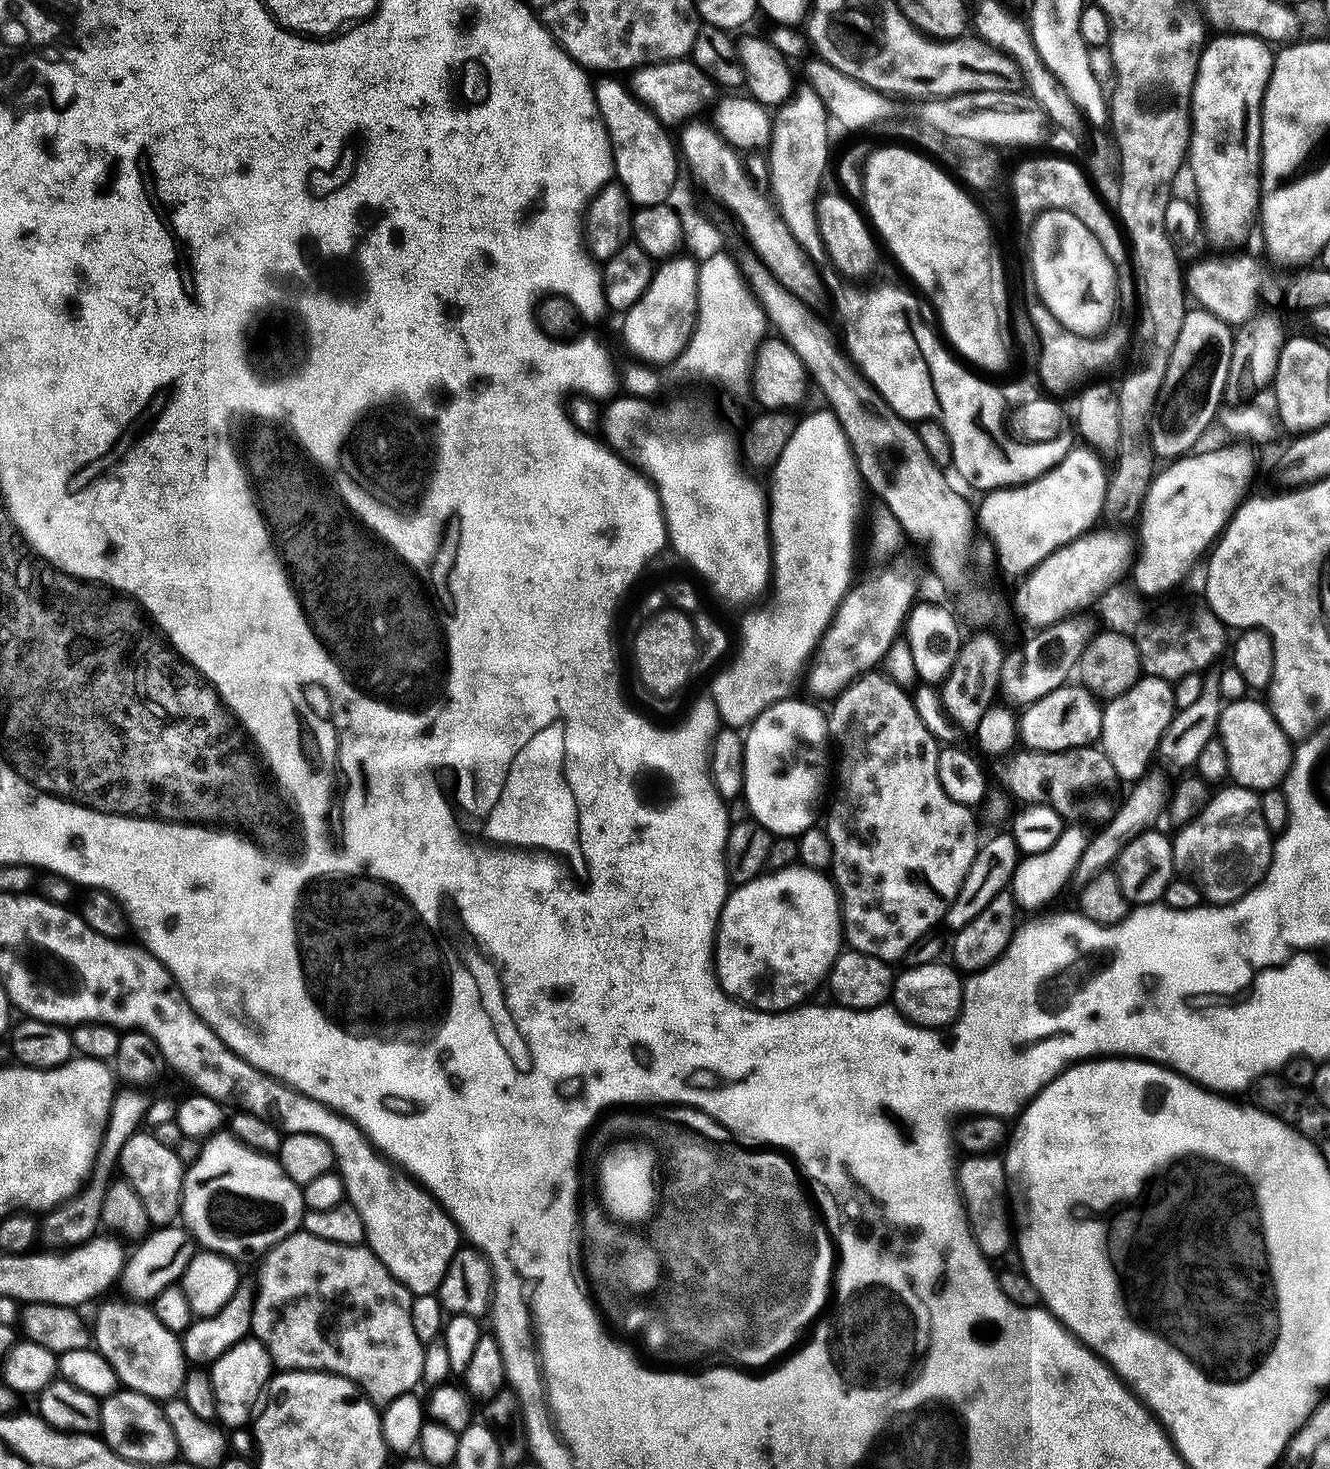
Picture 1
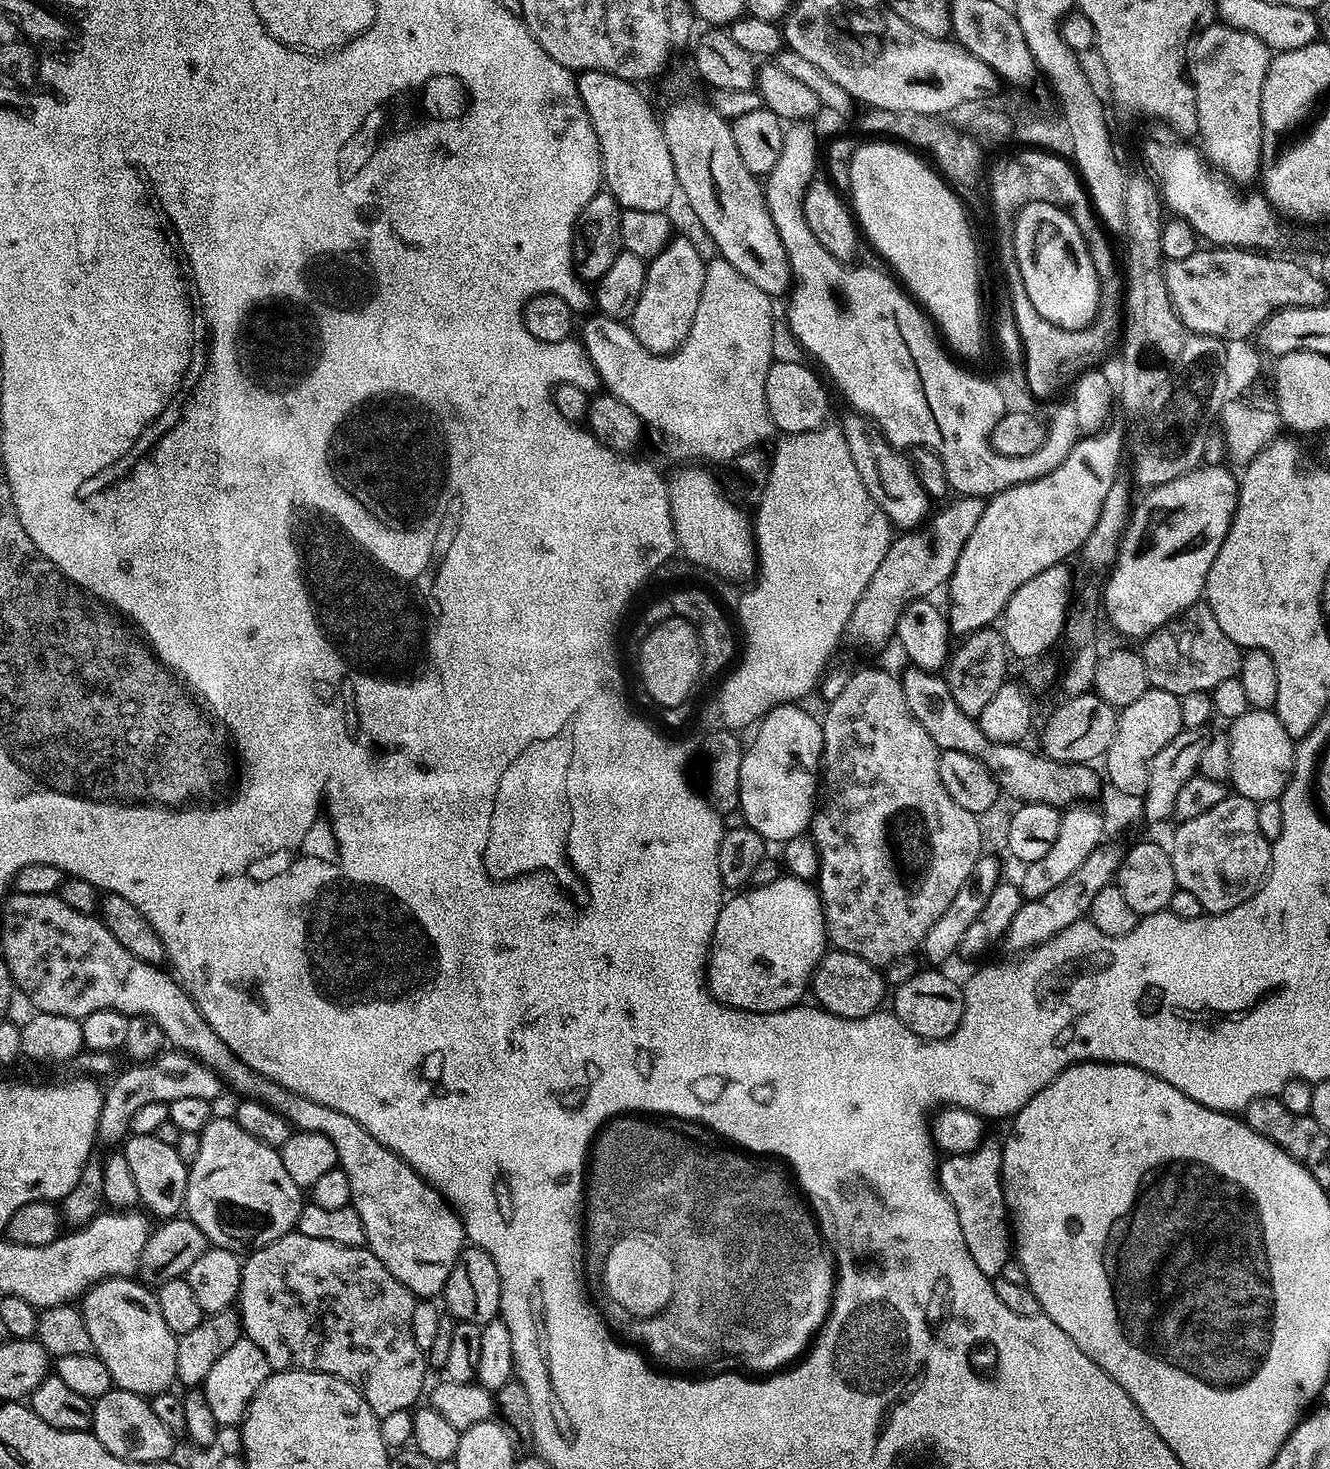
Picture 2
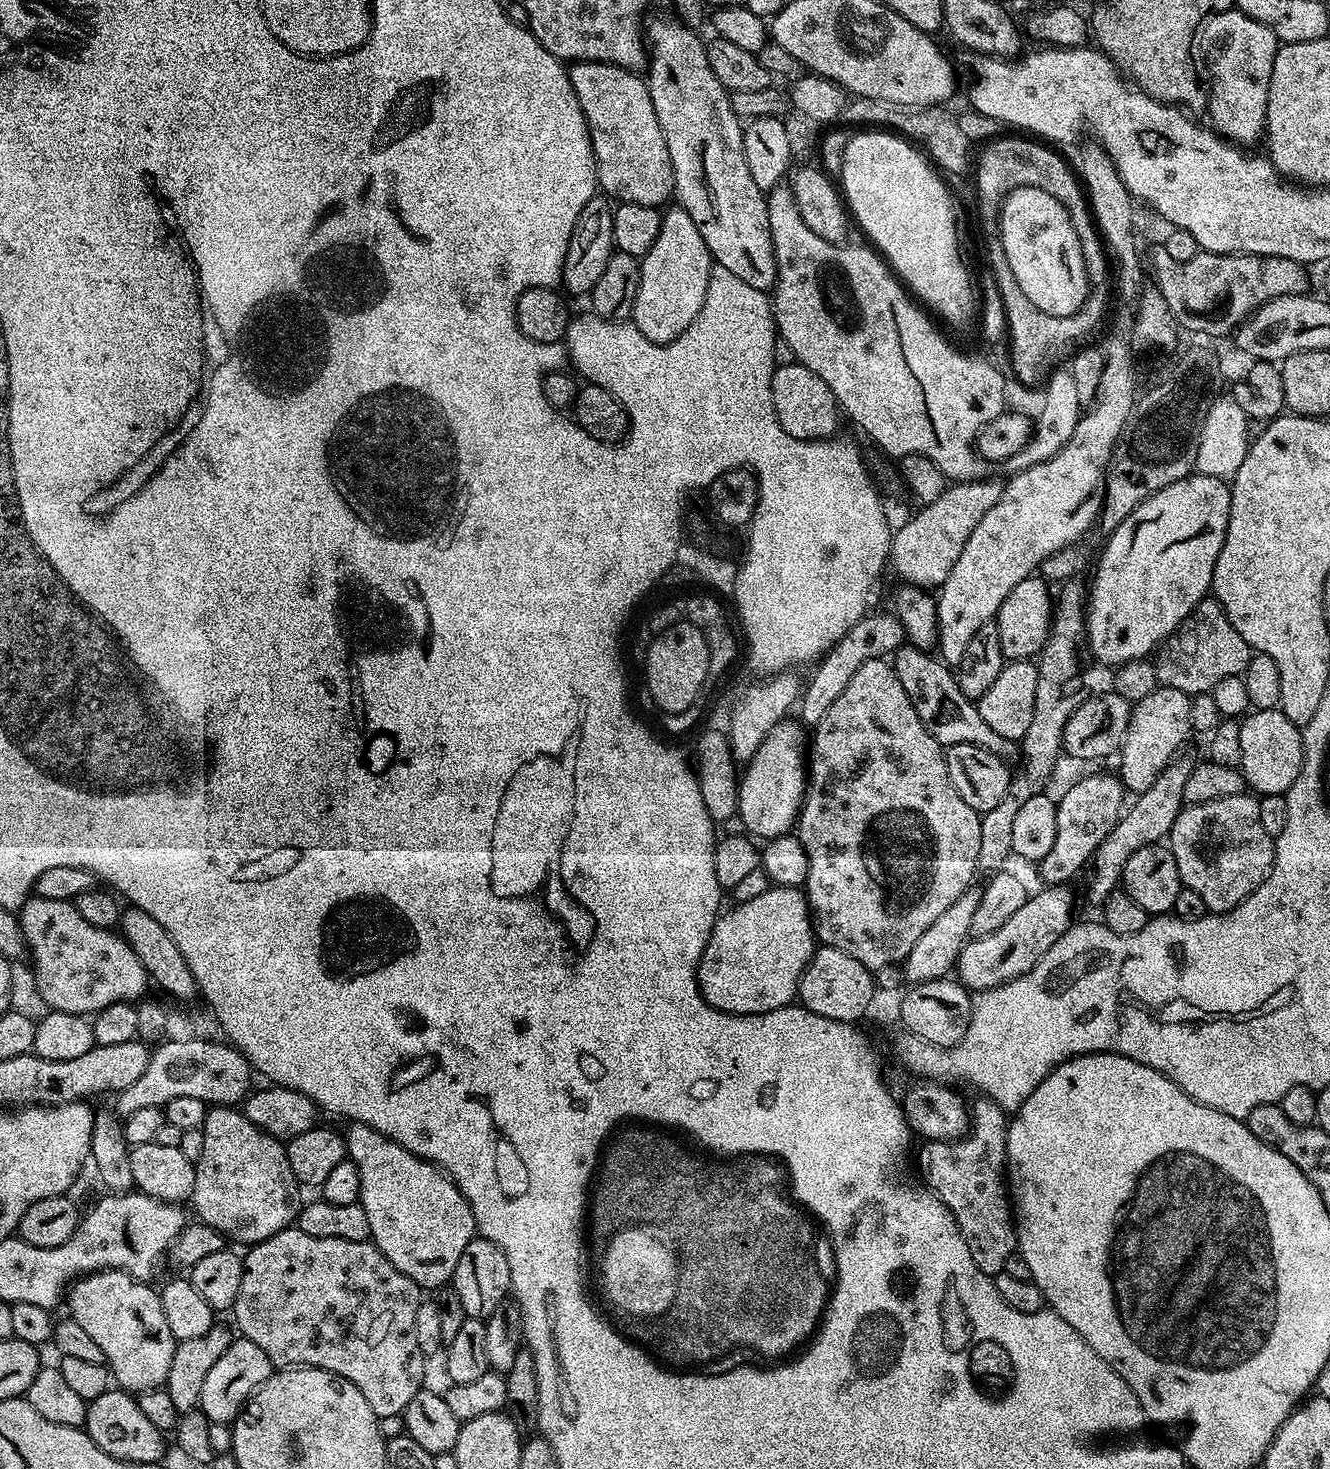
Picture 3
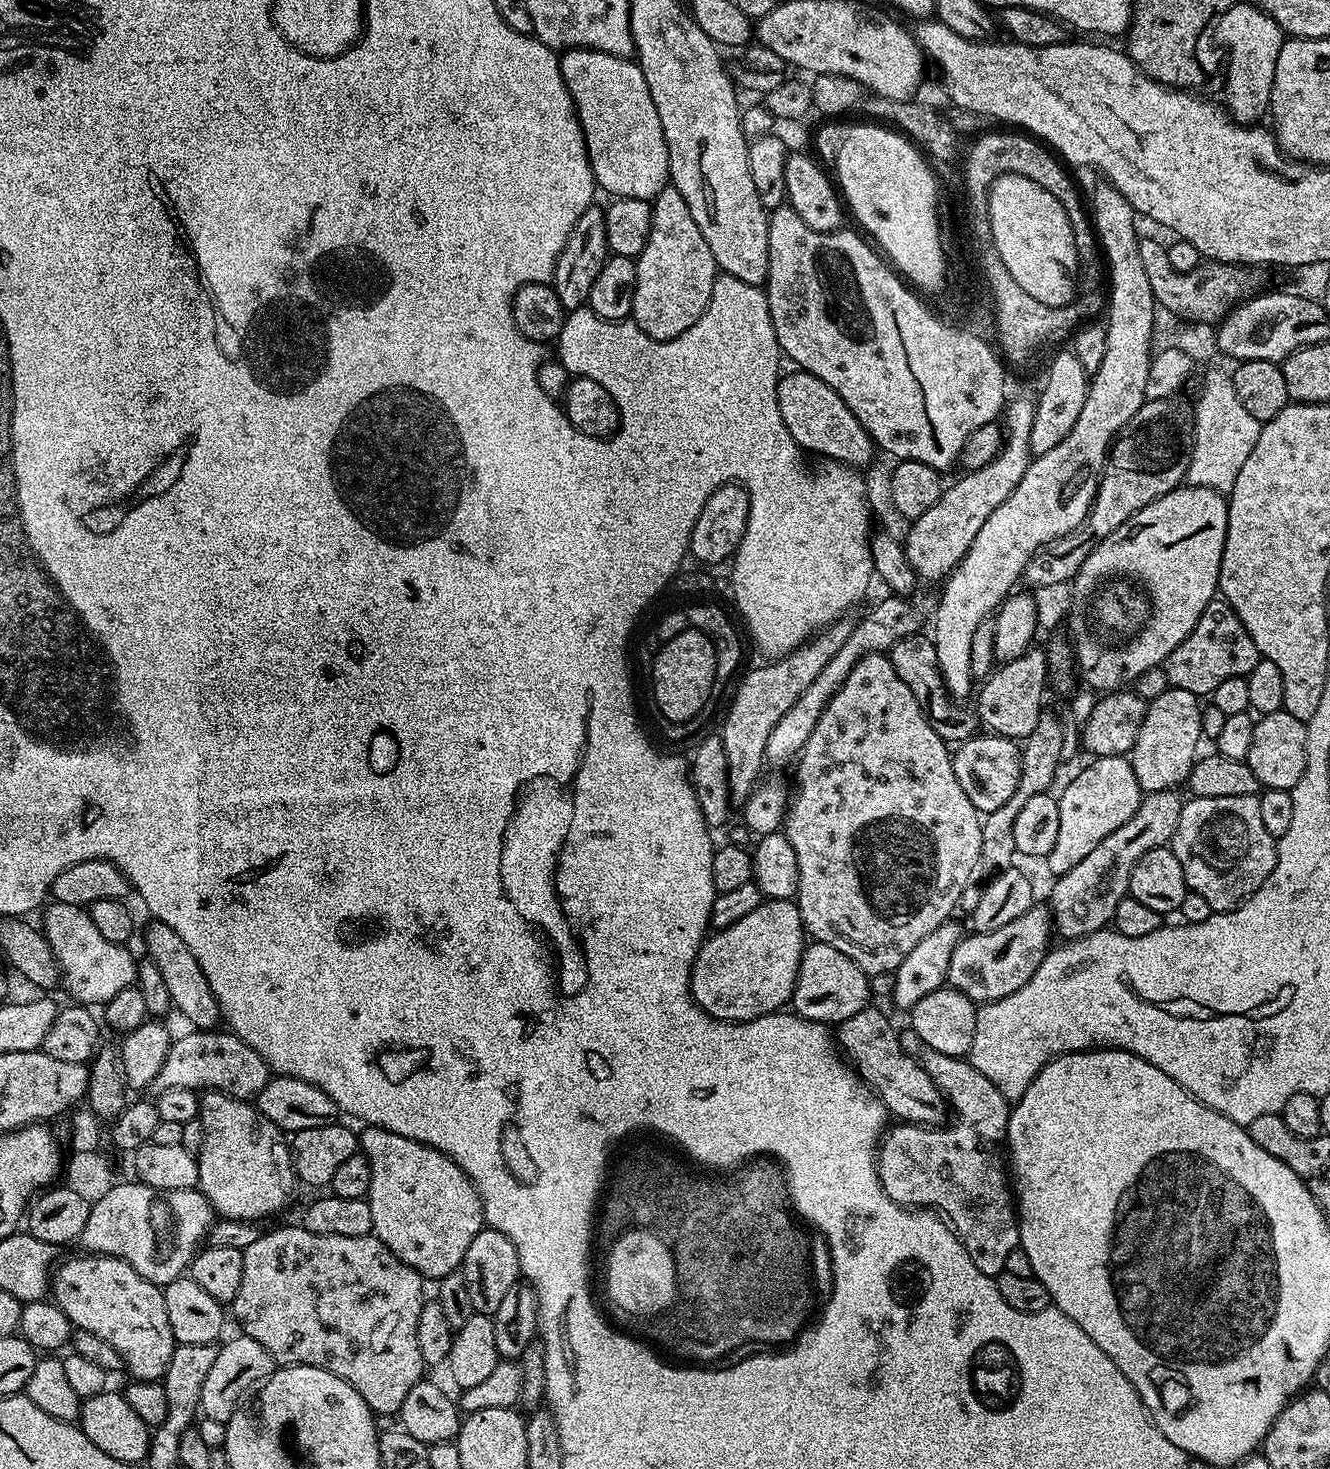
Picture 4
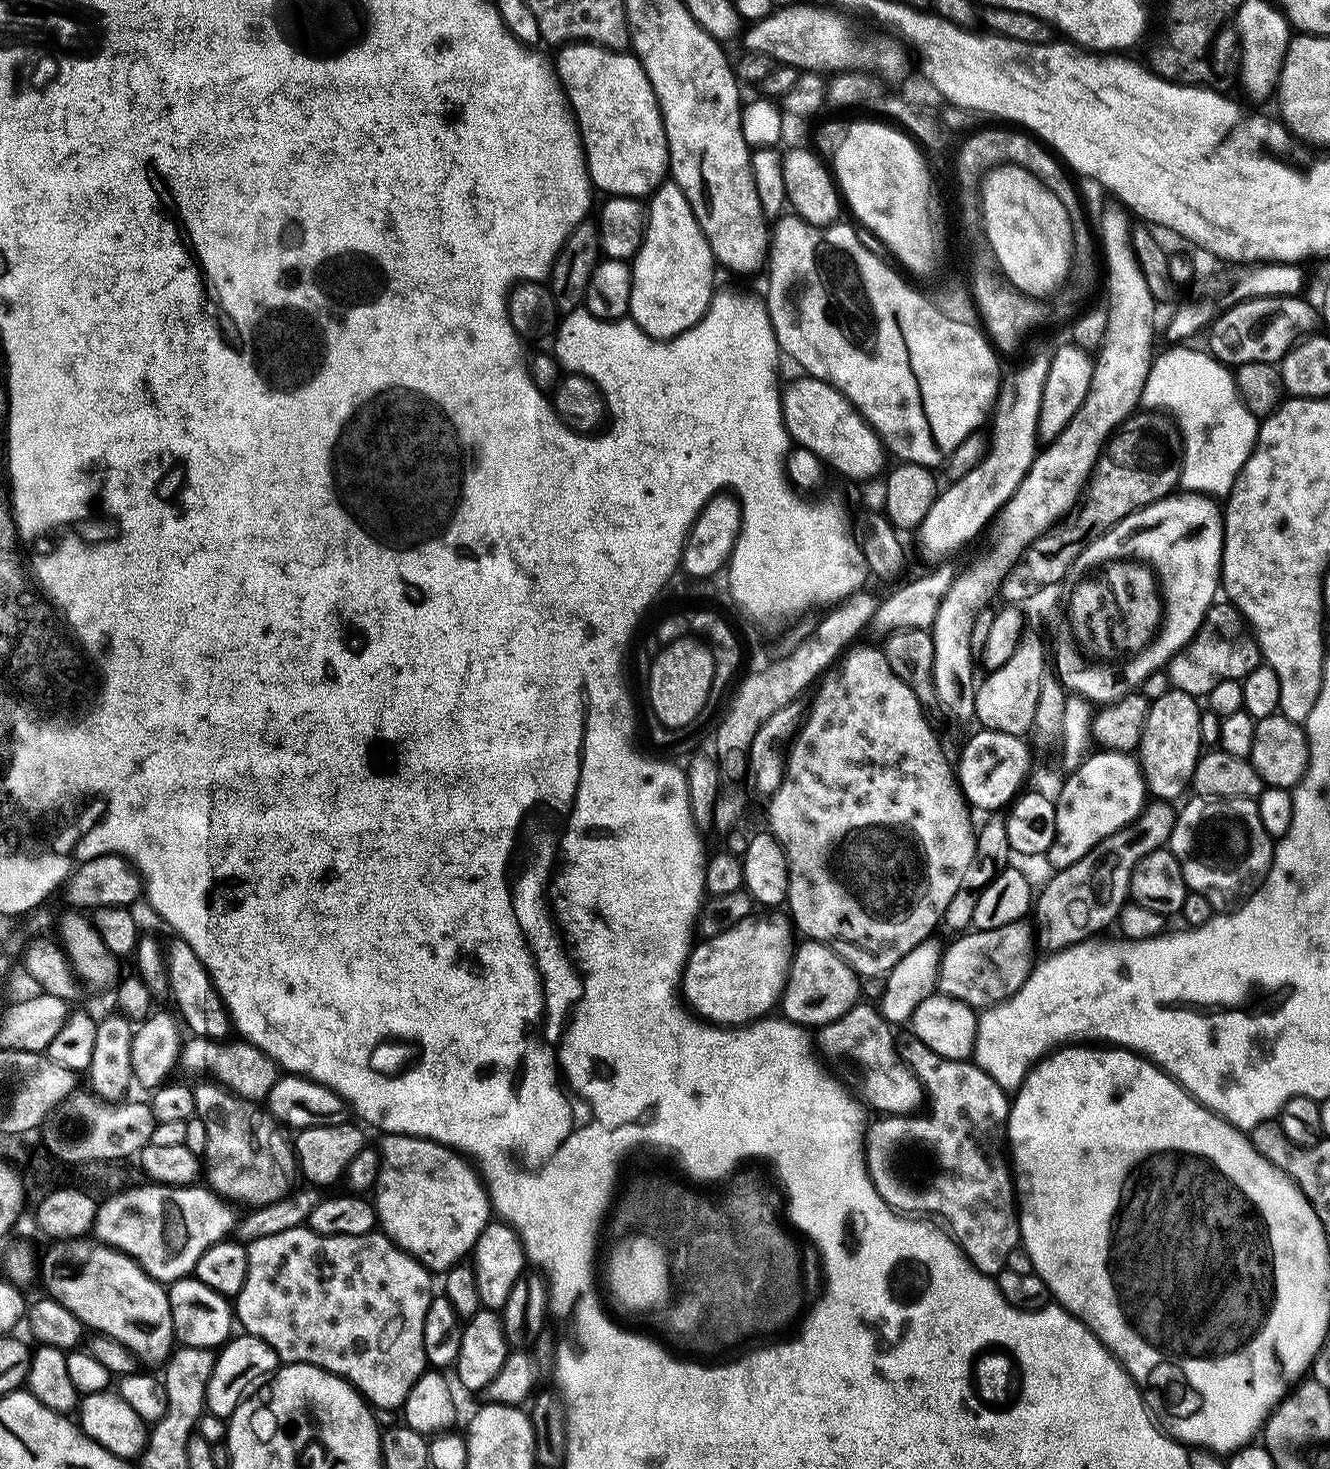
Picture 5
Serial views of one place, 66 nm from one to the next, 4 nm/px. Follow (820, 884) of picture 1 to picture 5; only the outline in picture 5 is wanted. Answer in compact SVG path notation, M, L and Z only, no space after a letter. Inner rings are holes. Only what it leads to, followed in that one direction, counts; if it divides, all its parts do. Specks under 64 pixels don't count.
M749 918L699 942L689 951L688 963L684 965L682 996L701 1021L743 1026L767 1017L775 1004L777 1007L790 963L788 932L782 925Z

